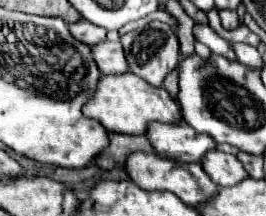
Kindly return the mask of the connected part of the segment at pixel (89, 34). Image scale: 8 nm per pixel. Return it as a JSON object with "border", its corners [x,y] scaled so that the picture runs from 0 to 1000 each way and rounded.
{"border":[[[323,93],[271,111],[263,139],[271,139],[271,167],[278,167],[278,176],[293,176],[301,194],[316,194],[316,204],[331,204],[331,213],[353,213],[361,194],[398,185],[398,157],[406,157],[398,139],[383,139],[383,130],[368,130],[368,120],[346,120],[346,111],[331,111]]]}

